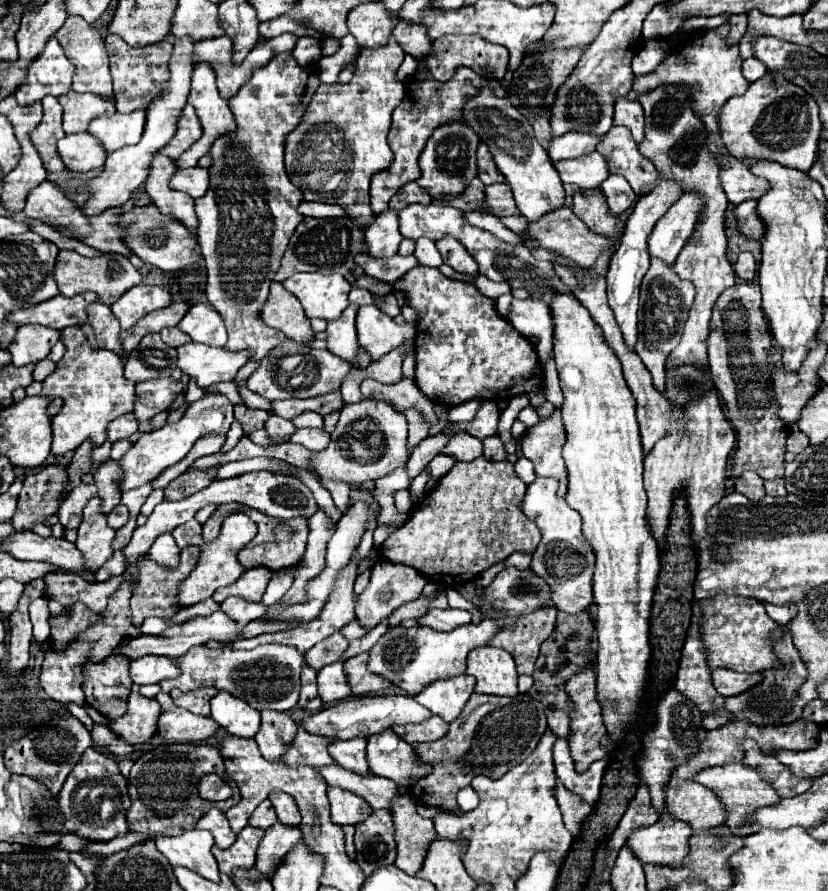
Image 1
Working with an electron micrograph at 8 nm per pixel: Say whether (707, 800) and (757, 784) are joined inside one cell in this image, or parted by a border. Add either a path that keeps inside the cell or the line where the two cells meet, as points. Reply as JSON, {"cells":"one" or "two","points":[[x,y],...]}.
{"cells":"two","points":[[694,779],[701,785],[708,786],[710,790],[715,791],[723,805],[727,807],[728,817],[724,823]]}

